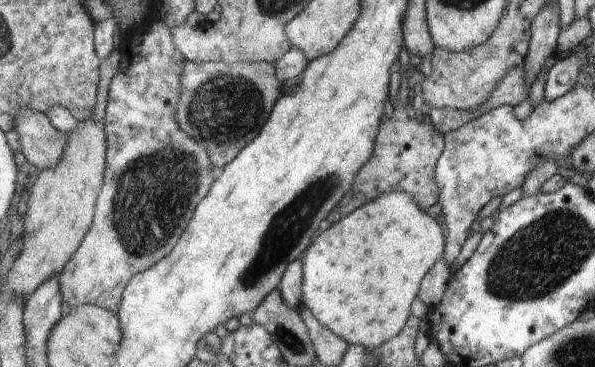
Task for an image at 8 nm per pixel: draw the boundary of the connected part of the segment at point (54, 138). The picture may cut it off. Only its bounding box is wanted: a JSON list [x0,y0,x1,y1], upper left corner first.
[17,109,68,172]

